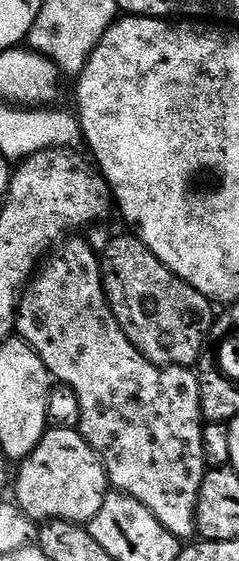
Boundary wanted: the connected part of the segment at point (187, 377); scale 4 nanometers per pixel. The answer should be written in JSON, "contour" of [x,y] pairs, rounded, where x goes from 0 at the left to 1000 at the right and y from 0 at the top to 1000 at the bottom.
{"contour":[[[322,426],[276,428],[268,435],[251,439],[251,444],[259,442],[255,451],[226,449],[218,456],[142,485],[130,499],[109,506],[71,547],[67,599],[84,602],[84,606],[109,608],[163,633],[163,640],[180,640],[180,647],[205,658],[205,665],[222,670],[226,681],[255,684],[259,679],[259,683],[322,706],[322,722],[339,727],[339,758],[331,756],[331,770],[339,777],[356,781],[356,788],[377,793],[423,815],[423,820],[439,824],[460,866],[469,866],[485,877],[523,879],[531,884],[548,884],[565,888],[565,891],[577,891],[582,897],[598,897],[603,904],[615,904],[619,911],[644,914],[649,925],[657,925],[715,954],[753,961],[778,961],[778,957],[799,954],[812,955],[812,952],[824,950],[824,891],[833,889],[841,863],[866,841],[854,783],[845,779],[845,674],[837,670],[820,672],[820,668],[808,667],[812,660],[791,654],[715,651],[669,658],[661,652],[632,649],[619,640],[552,615],[531,604],[515,583],[481,569],[481,561],[456,545],[456,533],[439,526],[439,503],[423,492],[423,465],[414,463],[410,446],[402,451],[364,431],[305,428]]]}

